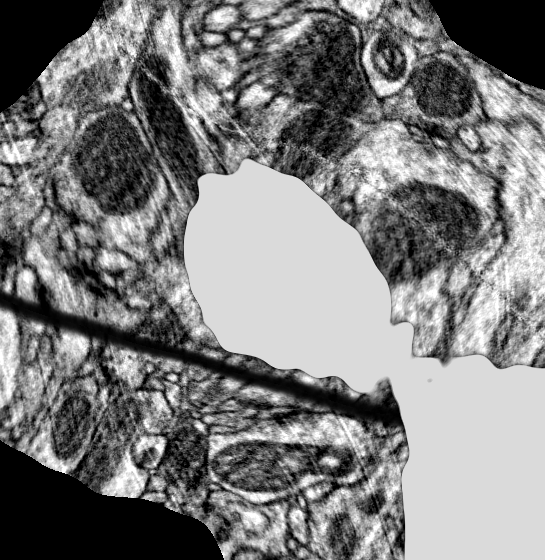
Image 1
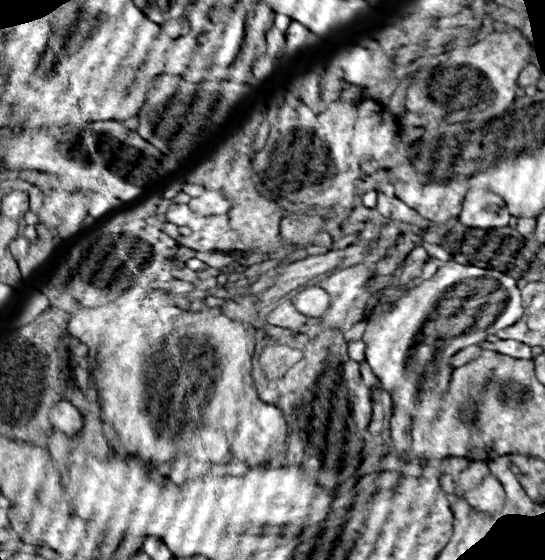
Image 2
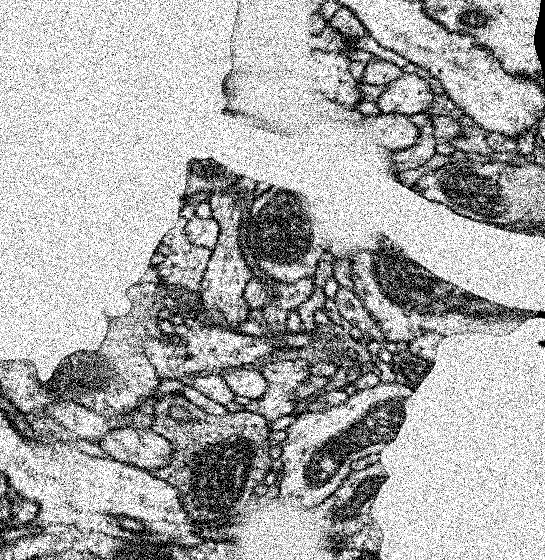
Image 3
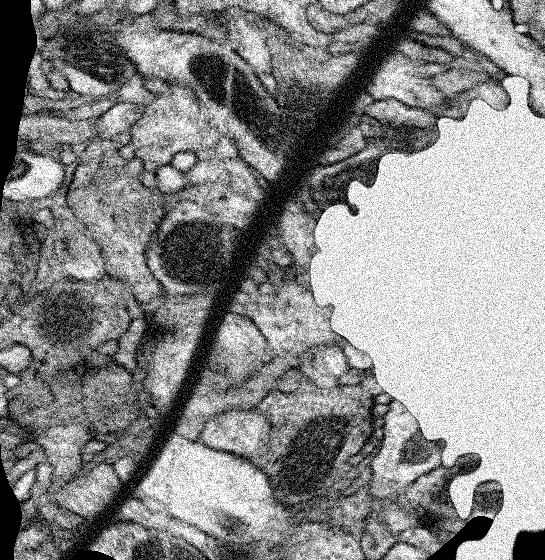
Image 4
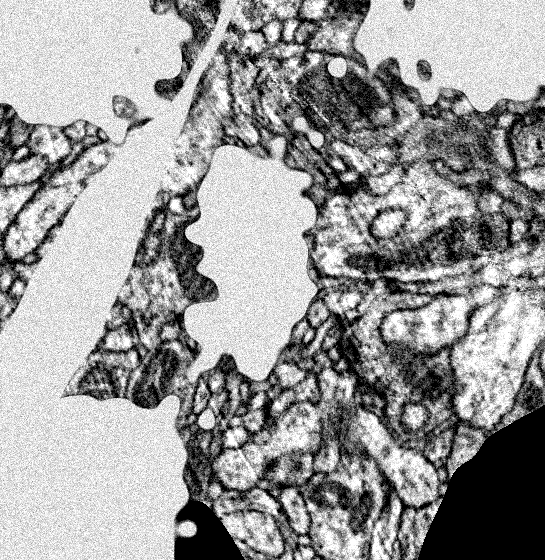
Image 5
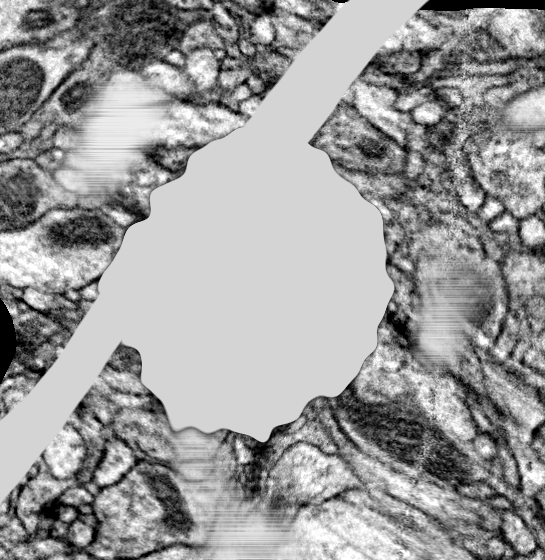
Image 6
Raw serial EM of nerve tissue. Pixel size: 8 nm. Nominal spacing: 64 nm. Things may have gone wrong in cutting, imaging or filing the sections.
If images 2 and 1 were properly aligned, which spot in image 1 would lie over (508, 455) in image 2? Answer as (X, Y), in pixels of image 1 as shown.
(398, 542)

